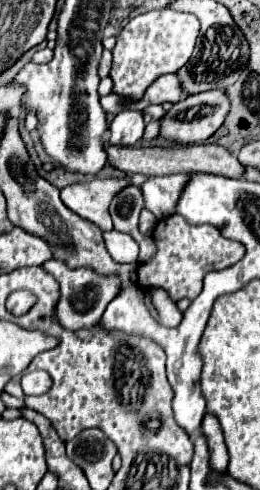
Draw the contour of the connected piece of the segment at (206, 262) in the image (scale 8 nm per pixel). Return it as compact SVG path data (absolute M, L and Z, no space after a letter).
M178 214L162 218L152 230L152 240L156 244L156 254L136 268L136 284L144 292L162 288L174 302L182 298L196 298L202 292L202 280L208 272L230 268L244 256L244 246L240 242L224 240L214 226L188 224Z

